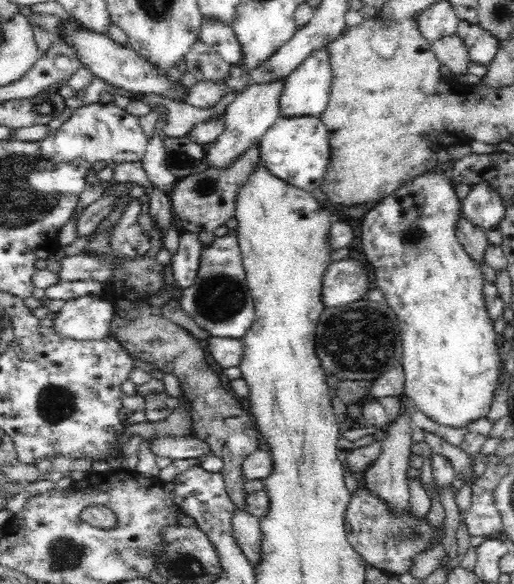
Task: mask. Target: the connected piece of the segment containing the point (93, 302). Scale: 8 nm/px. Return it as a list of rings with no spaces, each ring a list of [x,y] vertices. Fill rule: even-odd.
[[[86,294],[64,302],[63,307],[57,313],[54,326],[51,327],[63,338],[76,339],[77,341],[95,341],[109,336],[111,322],[116,317],[115,306],[111,300],[101,298],[101,295]]]

